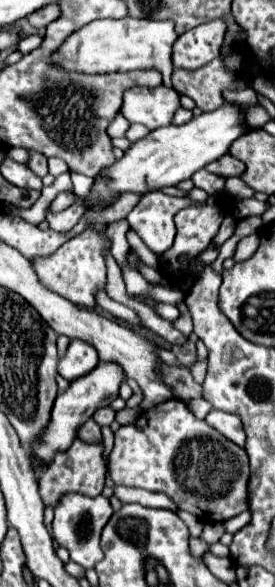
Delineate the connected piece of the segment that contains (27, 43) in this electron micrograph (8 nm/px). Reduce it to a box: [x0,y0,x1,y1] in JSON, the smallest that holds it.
[18,35,43,54]

